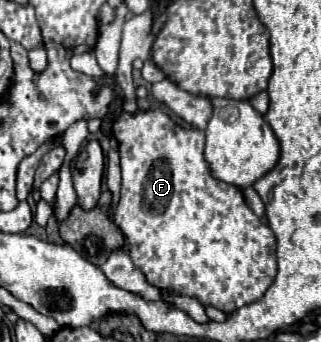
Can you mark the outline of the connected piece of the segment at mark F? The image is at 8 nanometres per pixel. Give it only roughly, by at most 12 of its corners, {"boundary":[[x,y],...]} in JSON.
{"boundary":[[113,124],[115,220],[157,288],[225,314],[277,274],[275,236],[209,174],[205,132]]}

